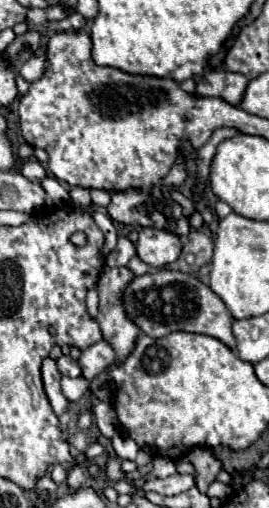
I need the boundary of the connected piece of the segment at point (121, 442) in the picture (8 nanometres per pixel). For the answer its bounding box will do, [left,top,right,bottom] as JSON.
[111,435,139,461]

